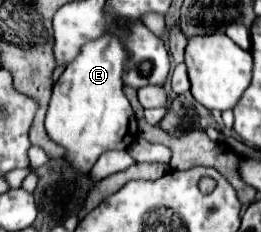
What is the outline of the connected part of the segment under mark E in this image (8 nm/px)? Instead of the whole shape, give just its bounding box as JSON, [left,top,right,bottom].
[46,36,136,174]

